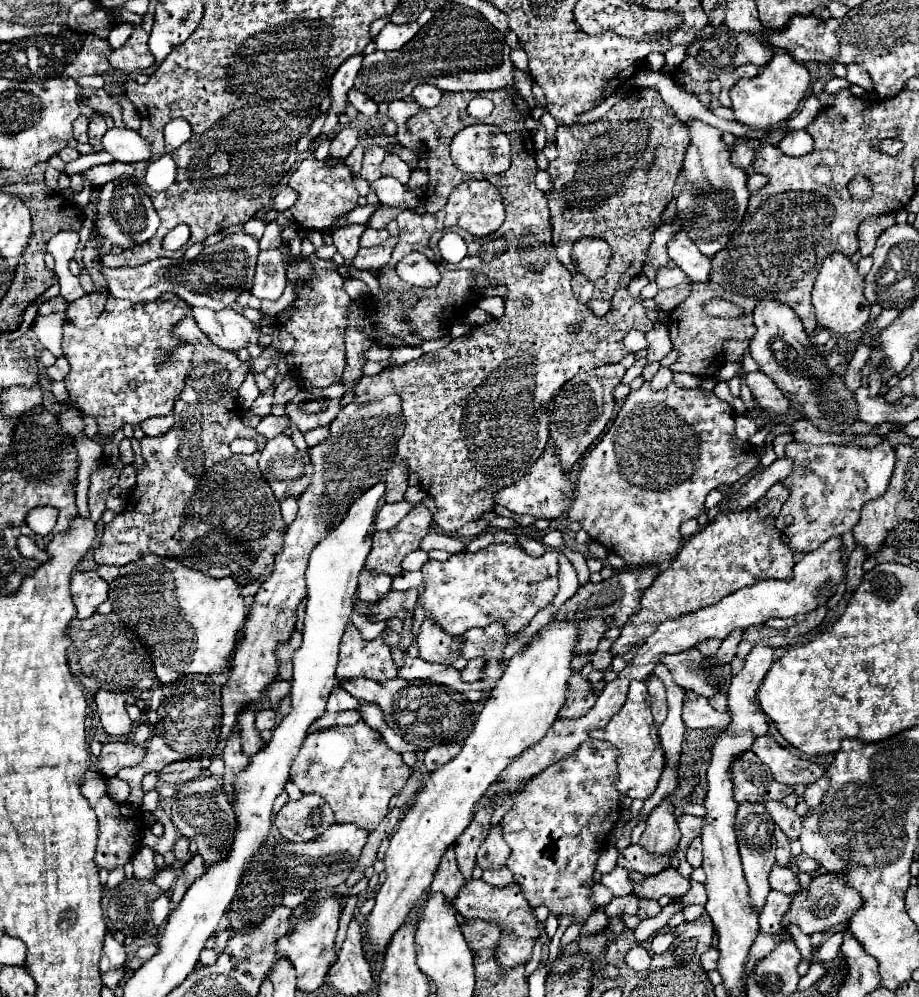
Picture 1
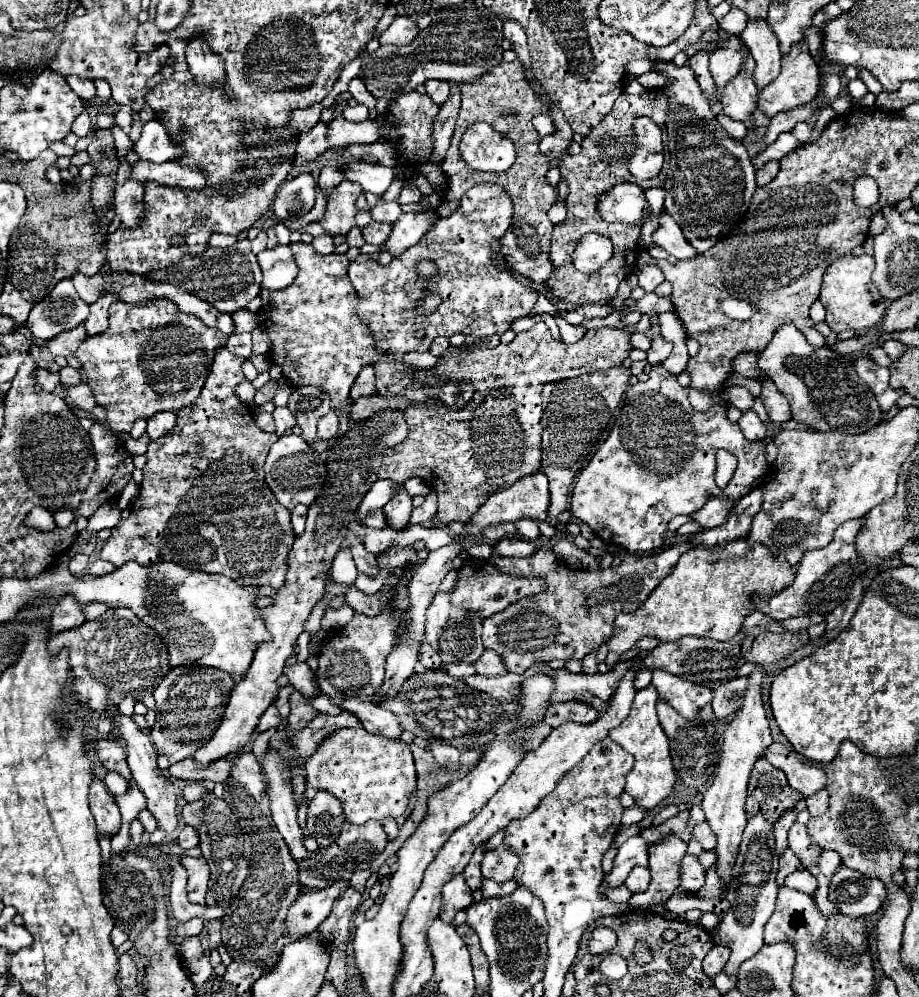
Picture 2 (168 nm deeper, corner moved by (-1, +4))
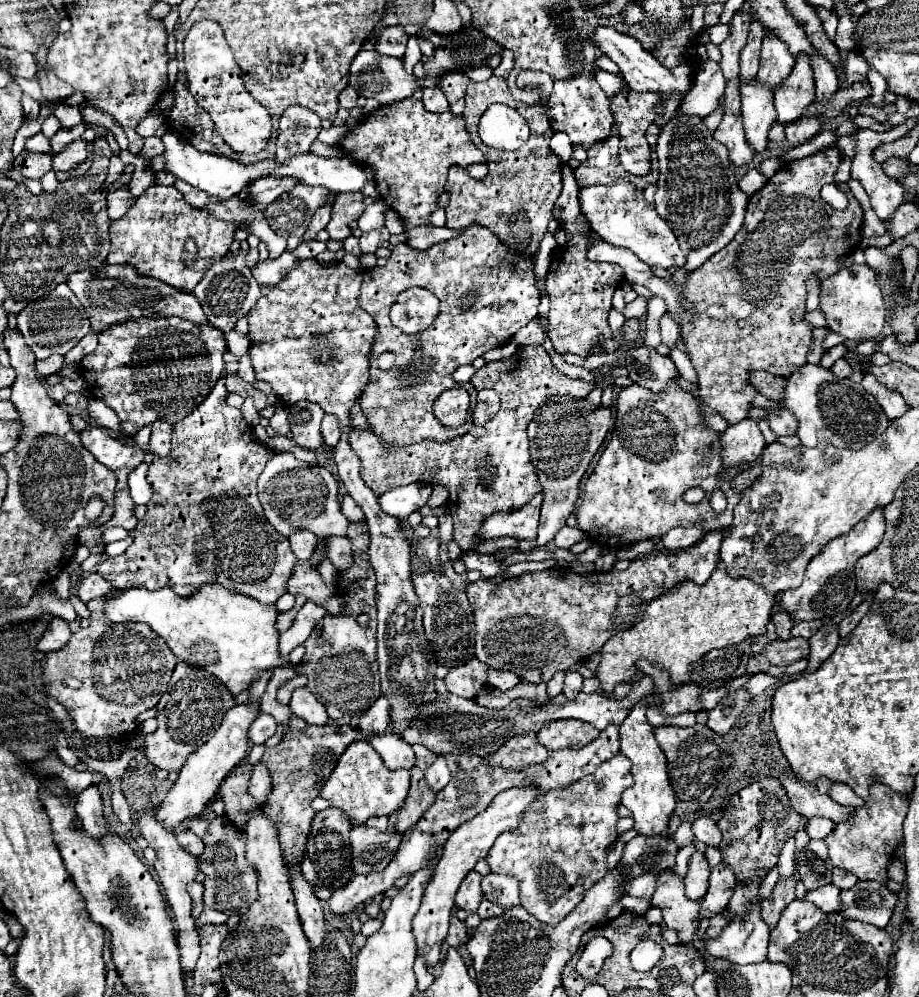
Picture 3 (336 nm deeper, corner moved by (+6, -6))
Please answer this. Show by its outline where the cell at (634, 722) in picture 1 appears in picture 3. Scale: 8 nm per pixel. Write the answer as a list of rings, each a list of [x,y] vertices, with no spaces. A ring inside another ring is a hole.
[[[644,699],[638,701],[620,725],[620,753],[632,761],[634,785],[622,793],[622,805],[632,811],[634,829],[640,835],[668,835],[668,821],[676,807],[676,797],[666,773],[666,755],[654,739],[654,727],[646,721]]]

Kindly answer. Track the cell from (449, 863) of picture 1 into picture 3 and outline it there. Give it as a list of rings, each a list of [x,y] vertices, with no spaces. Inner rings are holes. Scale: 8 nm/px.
[[[452,917],[450,919],[450,931],[448,931],[448,937],[444,939],[444,943],[442,943],[442,961],[446,959],[446,949],[450,949],[450,947],[460,947],[460,945],[466,945],[468,943],[468,929],[466,929],[466,925],[460,921],[460,919],[456,919],[456,917]]]

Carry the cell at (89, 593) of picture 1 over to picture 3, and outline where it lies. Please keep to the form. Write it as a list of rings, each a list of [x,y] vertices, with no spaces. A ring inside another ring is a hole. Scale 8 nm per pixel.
[[[54,617],[46,629],[46,633],[42,635],[42,639],[38,641],[36,649],[42,653],[50,653],[50,651],[58,651],[66,645],[66,641],[70,639],[70,629],[68,623],[62,621],[60,617]]]

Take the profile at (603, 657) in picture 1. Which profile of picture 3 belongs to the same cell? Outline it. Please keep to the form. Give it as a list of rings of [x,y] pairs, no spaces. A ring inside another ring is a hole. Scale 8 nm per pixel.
[[[566,673],[566,681],[564,681],[564,695],[566,697],[570,697],[570,699],[574,699],[580,691],[582,691],[582,675],[580,673]]]

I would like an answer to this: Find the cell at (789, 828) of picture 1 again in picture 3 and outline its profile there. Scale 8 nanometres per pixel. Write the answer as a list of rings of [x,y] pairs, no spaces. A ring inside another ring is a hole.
[[[810,841],[798,855],[798,871],[808,891],[832,883],[834,865],[828,859],[828,847],[824,841]]]

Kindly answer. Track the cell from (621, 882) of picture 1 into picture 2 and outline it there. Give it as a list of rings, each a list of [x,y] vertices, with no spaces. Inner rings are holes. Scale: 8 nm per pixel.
[[[633,867],[631,873],[627,875],[627,879],[625,879],[623,885],[625,885],[631,893],[647,891],[649,879],[651,879],[651,875],[649,875],[649,869],[647,869],[647,867]]]

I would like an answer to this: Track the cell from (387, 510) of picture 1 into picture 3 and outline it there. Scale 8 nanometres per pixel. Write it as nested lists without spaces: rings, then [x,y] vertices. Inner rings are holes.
[[[344,495],[344,501],[342,501],[342,513],[348,521],[352,523],[362,523],[364,521],[364,513],[362,509],[354,503],[354,499],[350,495]]]

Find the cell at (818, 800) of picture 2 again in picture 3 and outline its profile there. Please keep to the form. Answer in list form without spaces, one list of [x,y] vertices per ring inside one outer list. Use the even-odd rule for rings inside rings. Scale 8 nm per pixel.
[[[812,817],[810,821],[808,821],[808,829],[806,829],[806,833],[810,835],[810,839],[826,839],[832,831],[834,831],[834,823],[832,821],[826,821],[826,819],[822,819],[822,817]]]

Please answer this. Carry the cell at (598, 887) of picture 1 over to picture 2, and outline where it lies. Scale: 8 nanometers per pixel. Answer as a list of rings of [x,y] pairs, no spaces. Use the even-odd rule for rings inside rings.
[[[625,885],[613,887],[613,889],[609,889],[609,893],[607,893],[607,899],[609,899],[609,901],[615,901],[615,903],[627,903],[629,897],[631,897],[631,891],[629,891]]]

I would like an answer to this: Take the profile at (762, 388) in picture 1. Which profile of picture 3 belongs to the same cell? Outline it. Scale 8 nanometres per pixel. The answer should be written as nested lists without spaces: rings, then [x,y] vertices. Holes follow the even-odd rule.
[[[770,409],[768,423],[776,435],[796,435],[798,421],[788,409]]]

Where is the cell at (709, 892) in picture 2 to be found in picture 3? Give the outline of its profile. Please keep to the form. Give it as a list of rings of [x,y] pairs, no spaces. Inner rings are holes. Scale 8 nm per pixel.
[[[718,863],[710,875],[710,889],[700,903],[702,905],[700,917],[706,919],[722,913],[734,893],[734,885],[736,885],[736,877],[732,869],[726,863]]]

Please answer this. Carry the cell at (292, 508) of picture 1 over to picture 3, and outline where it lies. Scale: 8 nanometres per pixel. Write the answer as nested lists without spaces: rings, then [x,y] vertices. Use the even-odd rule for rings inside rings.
[[[302,531],[302,533],[294,533],[294,537],[290,537],[290,545],[292,545],[292,551],[294,555],[300,559],[300,561],[306,561],[314,555],[316,547],[318,547],[318,537],[310,531]]]

